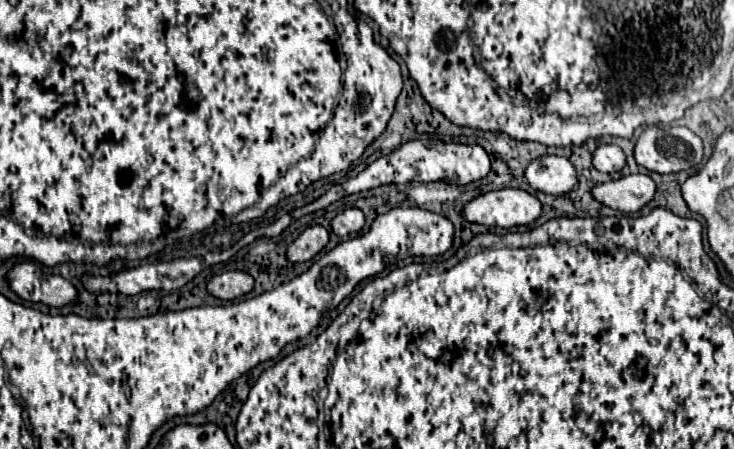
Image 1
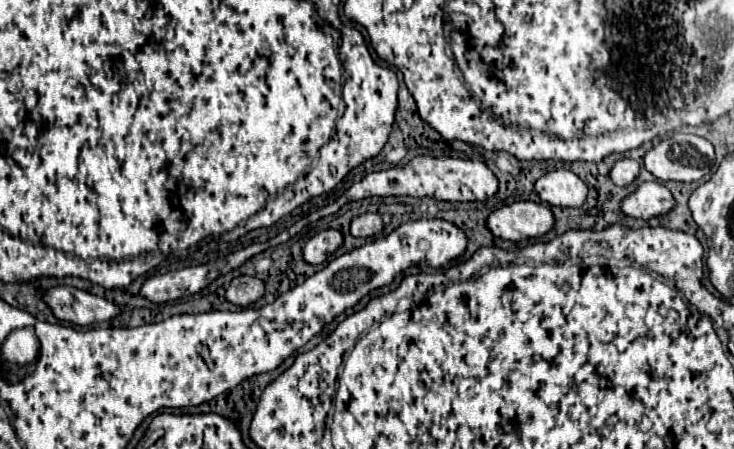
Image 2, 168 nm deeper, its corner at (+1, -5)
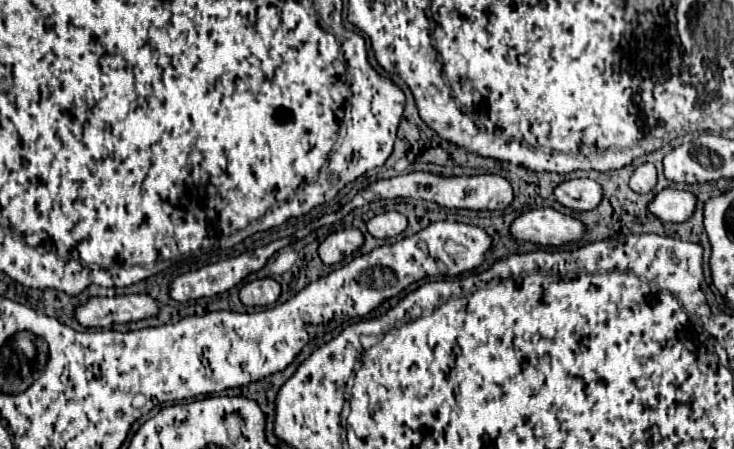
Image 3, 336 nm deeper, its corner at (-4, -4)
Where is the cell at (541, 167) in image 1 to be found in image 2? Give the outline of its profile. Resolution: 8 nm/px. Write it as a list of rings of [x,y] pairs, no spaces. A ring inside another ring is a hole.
[[[555,169],[535,183],[541,201],[555,207],[581,207],[587,199],[587,185],[571,171]]]

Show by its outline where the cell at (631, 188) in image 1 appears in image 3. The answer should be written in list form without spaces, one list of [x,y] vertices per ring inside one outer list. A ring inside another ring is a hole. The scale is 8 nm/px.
[[[664,188],[648,204],[650,214],[664,222],[686,222],[694,212],[696,198],[692,192]]]

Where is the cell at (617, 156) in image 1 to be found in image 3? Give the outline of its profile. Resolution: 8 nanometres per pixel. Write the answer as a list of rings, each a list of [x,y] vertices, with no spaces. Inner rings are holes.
[[[650,162],[640,164],[640,166],[634,170],[632,178],[630,178],[630,188],[632,188],[634,192],[638,192],[638,194],[646,194],[646,192],[650,192],[654,186],[656,186],[656,168],[654,168],[654,164],[650,164]]]

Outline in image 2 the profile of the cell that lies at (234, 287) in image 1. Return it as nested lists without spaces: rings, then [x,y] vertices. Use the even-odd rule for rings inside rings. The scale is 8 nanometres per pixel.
[[[237,277],[231,281],[225,297],[227,301],[231,301],[233,305],[239,305],[239,307],[249,307],[253,305],[255,301],[259,301],[265,293],[265,283],[257,277]]]

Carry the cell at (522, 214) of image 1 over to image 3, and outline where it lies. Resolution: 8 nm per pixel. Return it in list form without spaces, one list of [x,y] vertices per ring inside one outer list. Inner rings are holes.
[[[536,208],[516,218],[510,234],[516,240],[530,240],[540,246],[562,246],[582,238],[584,224],[554,208]]]

